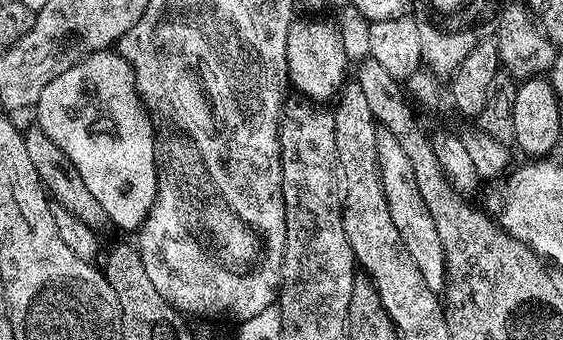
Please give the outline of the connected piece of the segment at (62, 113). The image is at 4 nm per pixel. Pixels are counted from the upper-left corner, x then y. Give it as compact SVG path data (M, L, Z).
M115 50L99 51L86 56L78 65L66 69L66 73L58 73L46 89L42 89L42 97L38 97L34 108L35 122L74 161L78 173L82 173L82 181L86 181L86 189L94 193L98 199L120 199L120 203L103 203L109 220L117 223L124 231L135 232L136 219L145 219L144 207L154 205L156 196L156 135L148 135L152 128L152 118L136 92L134 73L130 65Z

